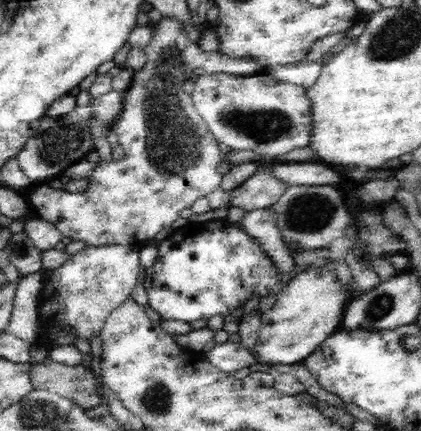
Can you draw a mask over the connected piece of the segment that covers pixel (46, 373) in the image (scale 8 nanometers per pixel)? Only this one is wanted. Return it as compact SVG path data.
M48 356L42 363L31 365L33 388L46 388L58 396L67 397L84 409L108 404L108 398L98 384L93 369L87 365L68 366L55 363Z

